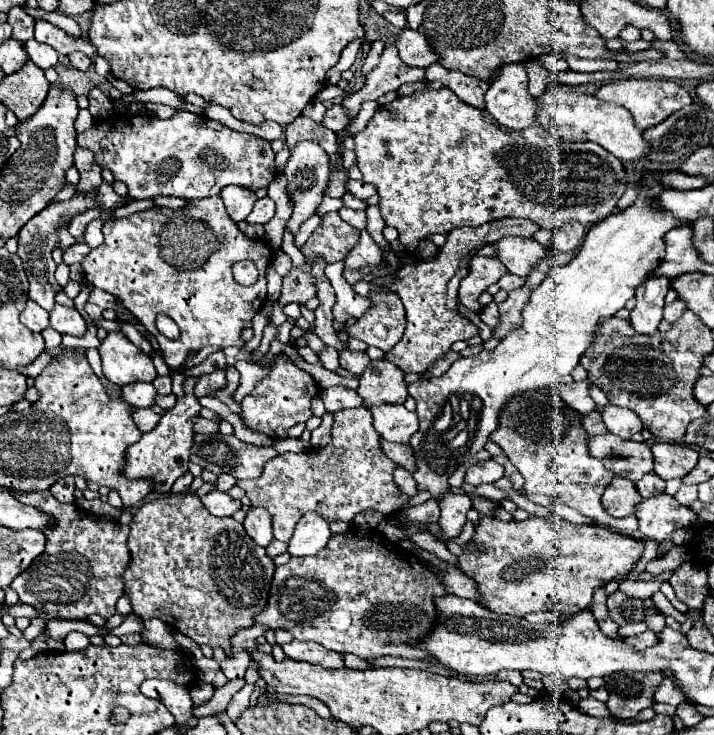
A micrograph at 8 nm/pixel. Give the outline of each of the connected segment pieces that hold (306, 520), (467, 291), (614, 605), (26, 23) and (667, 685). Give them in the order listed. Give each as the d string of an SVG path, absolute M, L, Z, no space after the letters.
M304 514L304 518L296 524L292 540L288 542L288 552L294 558L316 556L322 548L326 548L330 536L330 526L320 514Z
M474 256L470 260L470 268L466 278L460 282L460 302L474 310L480 312L480 304L478 304L478 296L494 282L498 282L498 278L506 274L506 266L502 266L502 262L498 262L496 258L484 258L484 256Z
M614 592L608 596L608 610L610 610L610 618L618 624L618 626L626 626L626 624L634 624L634 622L642 622L644 620L644 604L638 598L628 598L622 592Z
M14 8L14 10L10 10L8 12L8 24L12 26L12 30L14 30L14 34L12 34L12 38L14 40L18 40L18 42L28 42L28 40L32 40L34 38L34 18L32 16L28 16L22 8Z
M665 678L654 694L654 702L666 702L678 706L680 702L688 702L684 693L674 686L670 678Z

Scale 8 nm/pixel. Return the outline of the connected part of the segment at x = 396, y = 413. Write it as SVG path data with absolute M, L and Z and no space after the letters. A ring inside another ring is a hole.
M380 404L368 408L372 414L374 430L390 442L408 442L418 430L416 412L406 410L402 404Z

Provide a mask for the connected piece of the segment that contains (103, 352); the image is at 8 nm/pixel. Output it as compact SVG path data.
M108 332L98 352L102 358L104 376L118 386L132 382L152 382L156 378L152 360L122 332Z

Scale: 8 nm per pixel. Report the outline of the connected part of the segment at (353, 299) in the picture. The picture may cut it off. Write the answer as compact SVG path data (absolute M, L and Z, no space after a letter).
M332 262L324 270L328 280L334 286L336 292L336 306L334 306L334 320L344 324L350 318L360 318L368 312L372 306L372 300L368 296L360 296L352 290L352 286L342 278L342 262Z

